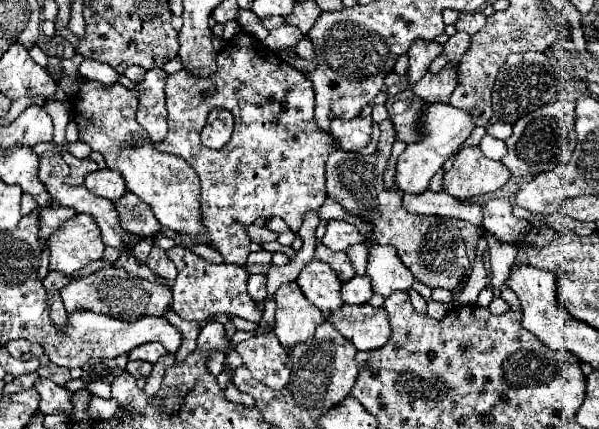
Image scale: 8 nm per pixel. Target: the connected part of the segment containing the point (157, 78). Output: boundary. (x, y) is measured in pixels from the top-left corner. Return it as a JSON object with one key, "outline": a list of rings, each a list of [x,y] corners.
{"outline":[[[152,68],[144,74],[142,80],[136,82],[136,96],[138,96],[138,124],[148,132],[152,142],[160,142],[168,134],[166,126],[166,104],[164,104],[164,86],[166,86],[166,72],[162,68]]]}

